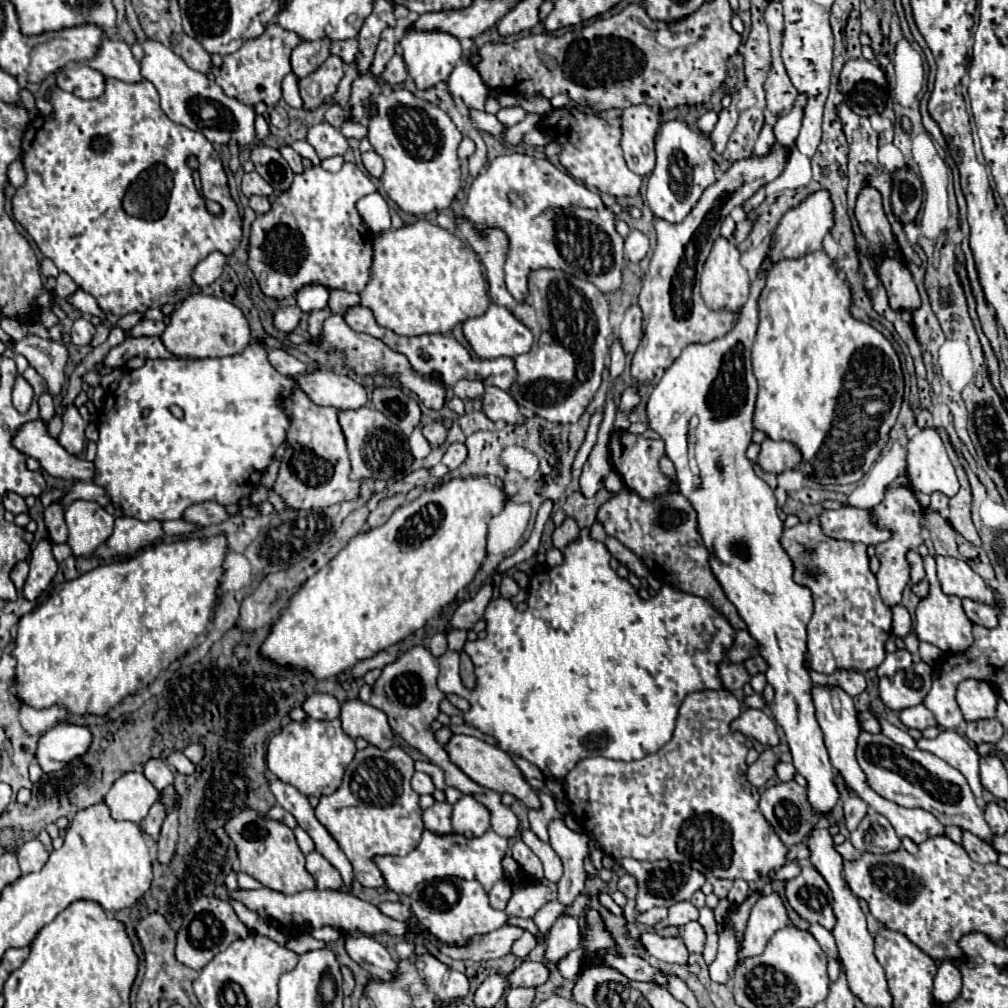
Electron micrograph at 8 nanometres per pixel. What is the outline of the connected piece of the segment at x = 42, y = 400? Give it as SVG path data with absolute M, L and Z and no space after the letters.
M45 390L41 396L39 396L39 408L41 408L41 418L43 422L49 422L55 414L55 404L53 404L53 396L49 394L49 390Z

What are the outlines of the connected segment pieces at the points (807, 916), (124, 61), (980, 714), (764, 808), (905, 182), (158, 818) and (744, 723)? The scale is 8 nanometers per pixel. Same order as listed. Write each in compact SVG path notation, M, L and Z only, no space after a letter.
M805 866L799 876L785 882L785 898L803 920L833 930L833 896L827 882L813 866Z
M105 36L95 56L87 60L87 66L99 70L107 78L117 78L123 82L143 80L139 74L139 62L133 58L129 46L123 40L109 40Z
M969 678L963 680L957 688L957 703L967 722L995 718L997 694L989 682Z
M795 780L777 782L761 794L759 808L779 838L787 844L799 844L813 828L813 810L807 802L807 790Z
M907 168L893 172L893 192L891 192L891 206L893 214L901 222L909 222L917 216L923 200L923 184L921 180Z
M155 802L155 806L151 806L147 818L141 822L143 832L149 834L153 840L157 840L165 816L167 816L167 808L165 808L165 804L163 804L163 802Z
M745 710L733 724L733 730L743 732L745 736L753 736L765 746L777 746L779 744L779 734L775 722L763 712L763 710Z

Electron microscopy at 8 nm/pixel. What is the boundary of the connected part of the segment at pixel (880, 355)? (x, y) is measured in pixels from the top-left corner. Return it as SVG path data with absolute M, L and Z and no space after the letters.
M817 250L817 252L797 258L797 260L781 260L777 264L771 264L769 274L767 274L767 286L763 288L761 298L759 298L759 328L757 328L757 336L755 336L755 344L753 344L753 372L759 382L759 394L757 394L755 414L753 414L753 428L761 430L771 440L787 440L787 442L795 444L795 448L803 456L803 462L799 464L799 472L803 472L805 476L809 476L811 480L815 480L821 486L855 484L869 472L869 468L887 448L889 432L897 420L897 414L899 414L901 402L903 402L903 388L905 388L903 372L901 372L901 364L899 364L899 358L897 358L891 342L873 326L869 326L861 320L855 320L849 314L849 306L851 306L849 286L843 278L837 276L833 260L823 250Z

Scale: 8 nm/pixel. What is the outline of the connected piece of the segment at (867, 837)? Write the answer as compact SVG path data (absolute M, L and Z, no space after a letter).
M875 810L867 812L857 830L851 832L849 840L859 852L871 852L871 854L887 854L901 848L901 840L897 838L889 820L877 814Z

